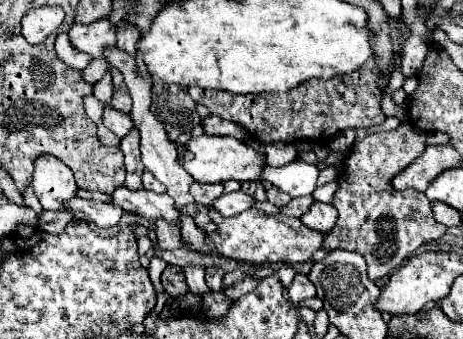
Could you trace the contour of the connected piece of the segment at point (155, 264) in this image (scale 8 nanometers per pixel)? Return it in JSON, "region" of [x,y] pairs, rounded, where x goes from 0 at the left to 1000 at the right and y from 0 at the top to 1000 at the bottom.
{"region":[[[330,758],[330,764],[324,764],[322,811],[326,811],[326,829],[337,861],[356,858],[348,841],[348,829],[343,829],[343,817],[348,817],[348,805],[352,805],[356,788],[361,788],[361,776],[356,776],[352,764],[343,764],[343,758]]]}

